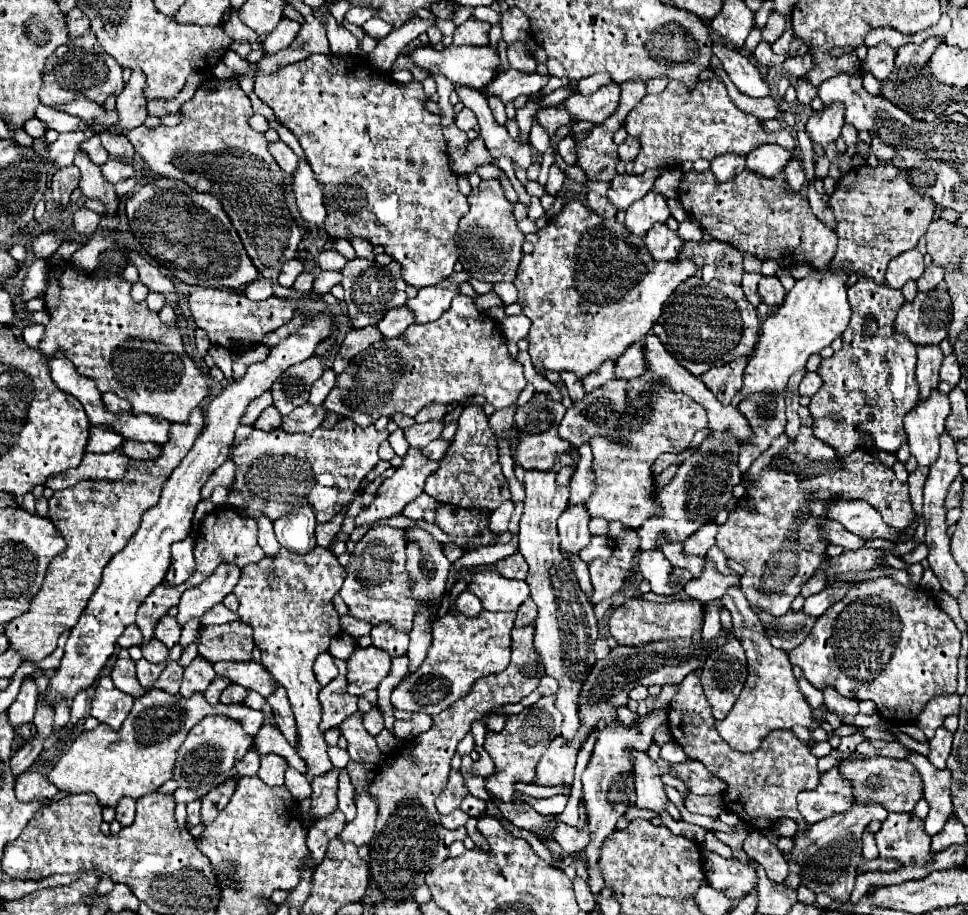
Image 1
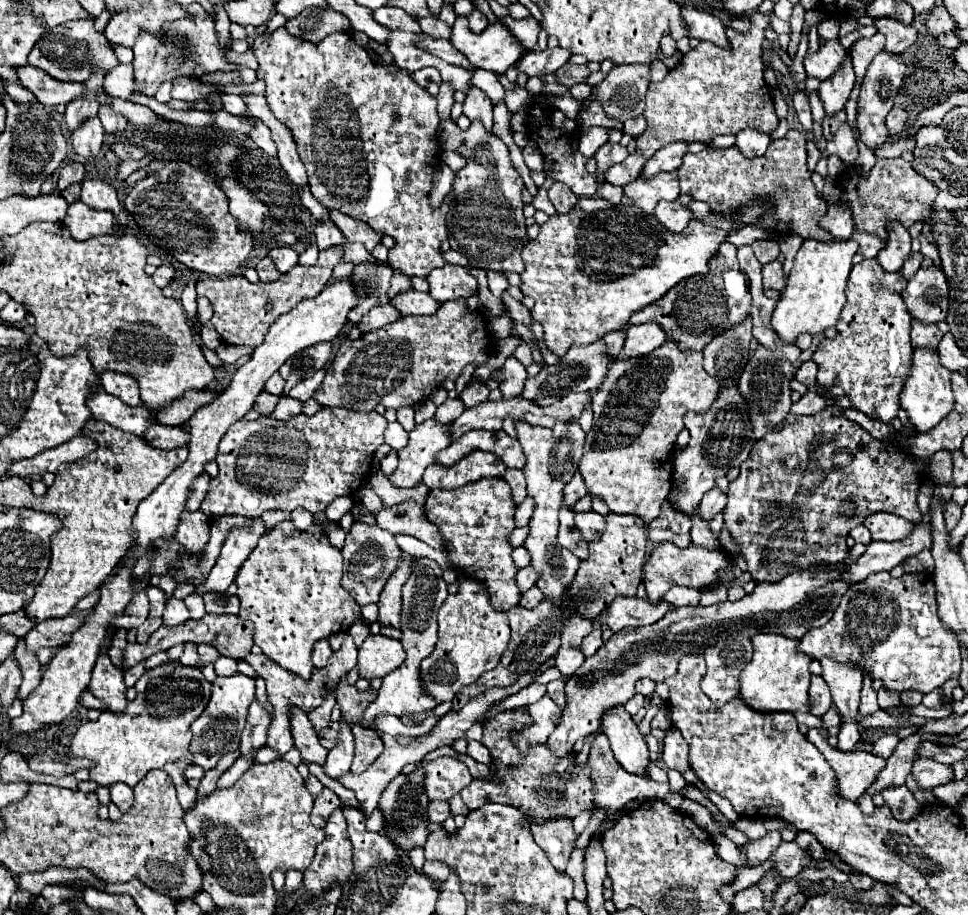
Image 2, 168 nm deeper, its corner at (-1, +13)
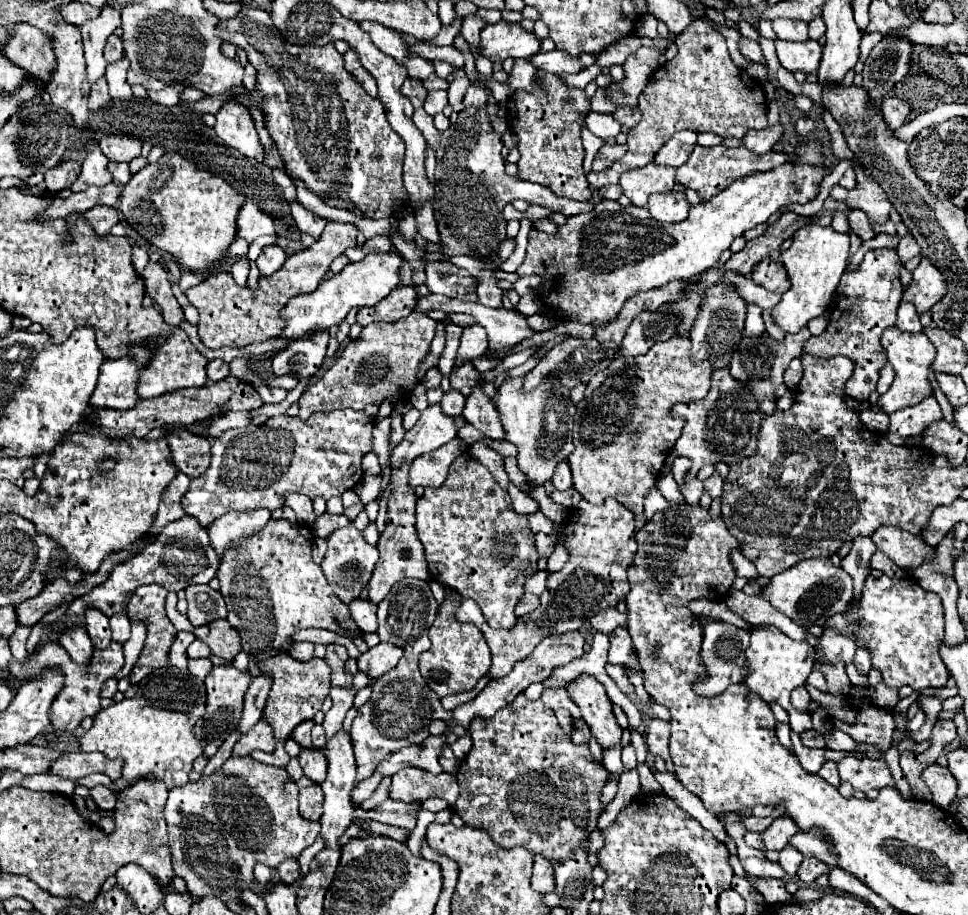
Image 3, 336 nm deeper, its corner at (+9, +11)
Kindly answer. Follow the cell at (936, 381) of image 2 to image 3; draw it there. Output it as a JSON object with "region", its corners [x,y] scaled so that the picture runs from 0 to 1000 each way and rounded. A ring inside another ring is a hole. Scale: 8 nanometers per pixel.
{"region":[[[927,357],[916,360],[912,364],[912,379],[916,384],[918,397],[925,403],[925,416],[920,421],[920,425],[908,434],[906,443],[910,445],[910,449],[914,451],[923,451],[927,447],[933,445],[941,445],[951,440],[954,436],[964,432],[964,423],[962,423],[962,395],[966,392],[966,379],[964,375],[956,368],[956,364],[931,364],[927,362]]]}

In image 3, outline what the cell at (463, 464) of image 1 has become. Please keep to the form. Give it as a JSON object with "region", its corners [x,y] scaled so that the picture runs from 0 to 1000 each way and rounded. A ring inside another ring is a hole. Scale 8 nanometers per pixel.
{"region":[[[480,397],[476,399],[474,403],[468,403],[466,410],[464,410],[464,416],[466,416],[466,423],[476,427],[480,434],[487,432],[487,427],[491,423],[495,423],[497,419],[497,408],[489,401],[489,397]]]}

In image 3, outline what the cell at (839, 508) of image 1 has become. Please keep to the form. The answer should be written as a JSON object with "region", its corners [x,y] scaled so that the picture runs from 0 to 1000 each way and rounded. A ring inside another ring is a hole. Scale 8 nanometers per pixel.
{"region":[[[912,574],[900,585],[906,602],[914,604],[929,620],[949,620],[956,611],[964,609],[964,600],[956,596],[947,585],[925,578],[923,574]]]}

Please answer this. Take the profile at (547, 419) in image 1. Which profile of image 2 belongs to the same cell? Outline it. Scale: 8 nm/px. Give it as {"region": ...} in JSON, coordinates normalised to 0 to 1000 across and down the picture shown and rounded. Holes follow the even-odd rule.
{"region":[[[617,370],[611,377],[592,377],[575,399],[563,399],[557,410],[546,412],[540,425],[540,434],[584,434],[590,427],[611,427],[617,425],[627,405],[629,405],[629,397],[633,395],[633,390],[627,386],[625,373]]]}

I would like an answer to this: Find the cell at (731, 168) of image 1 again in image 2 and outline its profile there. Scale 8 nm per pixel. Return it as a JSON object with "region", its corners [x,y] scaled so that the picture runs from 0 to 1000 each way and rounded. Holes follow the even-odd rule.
{"region":[[[770,141],[761,145],[761,161],[770,172],[786,172],[790,169],[792,161],[796,158],[796,148],[780,143],[780,141]]]}

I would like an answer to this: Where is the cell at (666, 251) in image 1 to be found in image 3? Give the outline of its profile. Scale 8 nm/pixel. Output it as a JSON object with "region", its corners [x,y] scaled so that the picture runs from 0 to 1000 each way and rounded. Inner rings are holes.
{"region":[[[679,211],[670,215],[668,228],[673,237],[677,237],[683,244],[701,244],[710,237],[712,224],[706,211]]]}

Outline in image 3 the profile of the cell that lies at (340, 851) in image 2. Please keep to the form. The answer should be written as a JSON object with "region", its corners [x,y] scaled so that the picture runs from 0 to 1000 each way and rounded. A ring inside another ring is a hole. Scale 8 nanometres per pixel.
{"region":[[[356,799],[348,801],[338,814],[338,832],[340,832],[340,843],[338,843],[338,851],[332,856],[332,862],[336,867],[336,878],[334,878],[334,891],[330,895],[332,899],[332,915],[336,919],[336,928],[352,928],[350,917],[354,915],[356,906],[363,902],[363,893],[365,893],[365,880],[363,880],[363,862],[367,858],[367,825],[363,819],[363,808]]]}

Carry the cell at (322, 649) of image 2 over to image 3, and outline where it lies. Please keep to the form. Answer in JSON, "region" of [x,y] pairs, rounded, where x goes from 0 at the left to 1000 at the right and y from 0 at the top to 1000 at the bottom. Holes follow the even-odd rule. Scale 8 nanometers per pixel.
{"region":[[[305,703],[305,705],[301,707],[299,716],[301,716],[301,718],[305,718],[307,722],[321,722],[321,720],[325,718],[323,707],[325,707],[323,703]]]}

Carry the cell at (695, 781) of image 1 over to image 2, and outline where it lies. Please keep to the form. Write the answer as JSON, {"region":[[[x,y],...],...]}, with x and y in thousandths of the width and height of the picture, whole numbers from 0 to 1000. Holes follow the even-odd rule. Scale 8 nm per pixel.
{"region":[[[693,795],[691,799],[687,799],[687,814],[685,814],[685,825],[683,825],[687,838],[708,845],[712,840],[710,827],[712,827],[712,816],[704,799],[699,795]]]}

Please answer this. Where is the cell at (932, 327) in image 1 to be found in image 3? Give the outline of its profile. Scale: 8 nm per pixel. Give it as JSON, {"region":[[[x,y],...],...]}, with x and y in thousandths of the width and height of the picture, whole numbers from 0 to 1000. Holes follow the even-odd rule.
{"region":[[[954,281],[949,292],[943,296],[943,307],[935,314],[933,327],[941,329],[949,344],[958,342],[976,322],[976,305],[970,294]]]}

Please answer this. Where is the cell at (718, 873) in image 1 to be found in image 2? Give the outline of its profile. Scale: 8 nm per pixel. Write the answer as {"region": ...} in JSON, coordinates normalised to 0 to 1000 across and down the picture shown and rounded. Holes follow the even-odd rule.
{"region":[[[794,908],[790,915],[776,919],[774,923],[768,926],[768,930],[772,930],[772,939],[774,939],[774,948],[782,948],[784,943],[792,941],[805,926],[807,921],[807,910],[805,908]]]}

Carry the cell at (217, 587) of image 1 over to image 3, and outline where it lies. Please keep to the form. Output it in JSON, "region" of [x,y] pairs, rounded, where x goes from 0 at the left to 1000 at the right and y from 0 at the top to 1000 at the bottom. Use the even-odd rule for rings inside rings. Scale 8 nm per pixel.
{"region":[[[263,556],[259,561],[239,558],[239,561],[226,565],[226,569],[222,569],[214,578],[220,600],[224,602],[226,609],[230,609],[230,604],[235,600],[239,600],[243,596],[243,591],[257,589],[261,583],[270,580],[276,574],[278,565],[280,565],[280,561],[276,556]]]}

